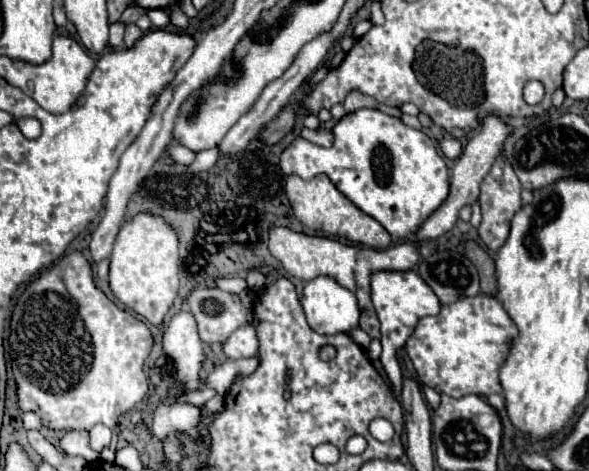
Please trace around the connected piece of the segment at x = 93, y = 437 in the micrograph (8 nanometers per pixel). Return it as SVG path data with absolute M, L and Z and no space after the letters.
M94 425L90 429L90 447L94 451L102 451L110 445L110 429L106 425Z

